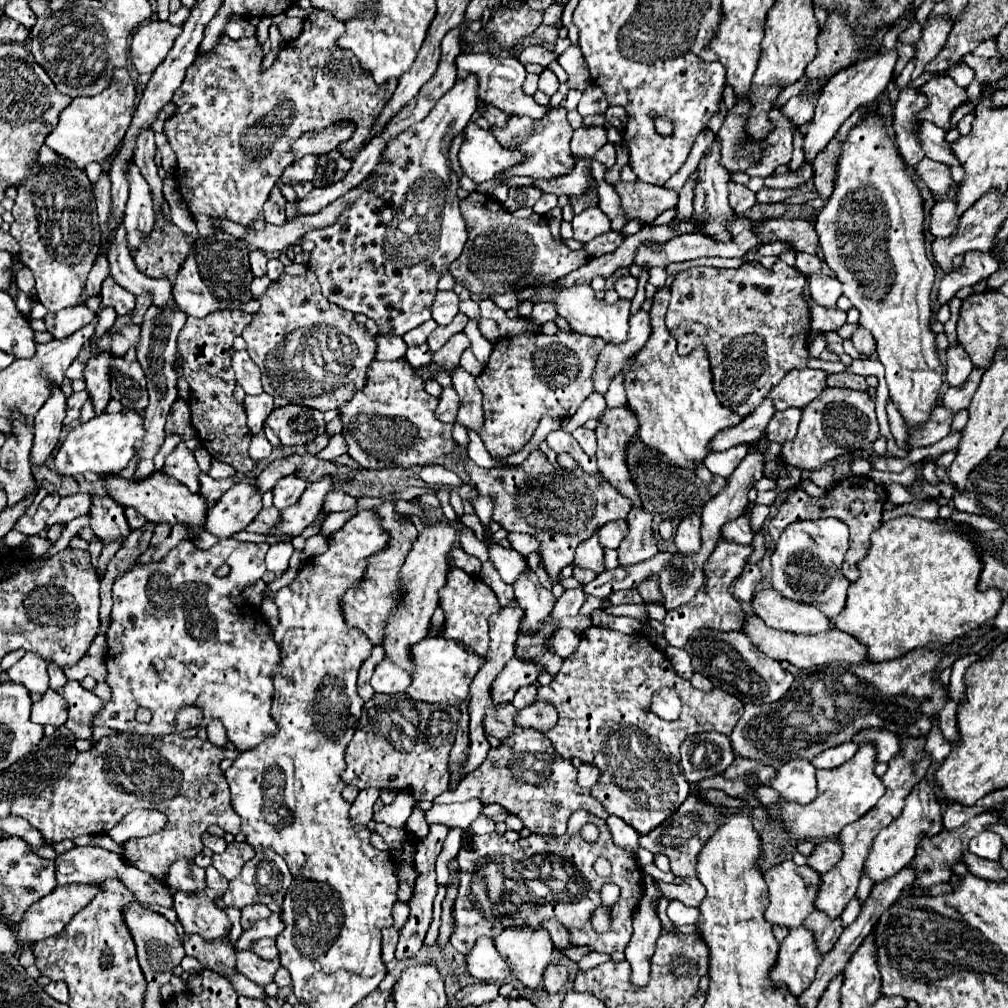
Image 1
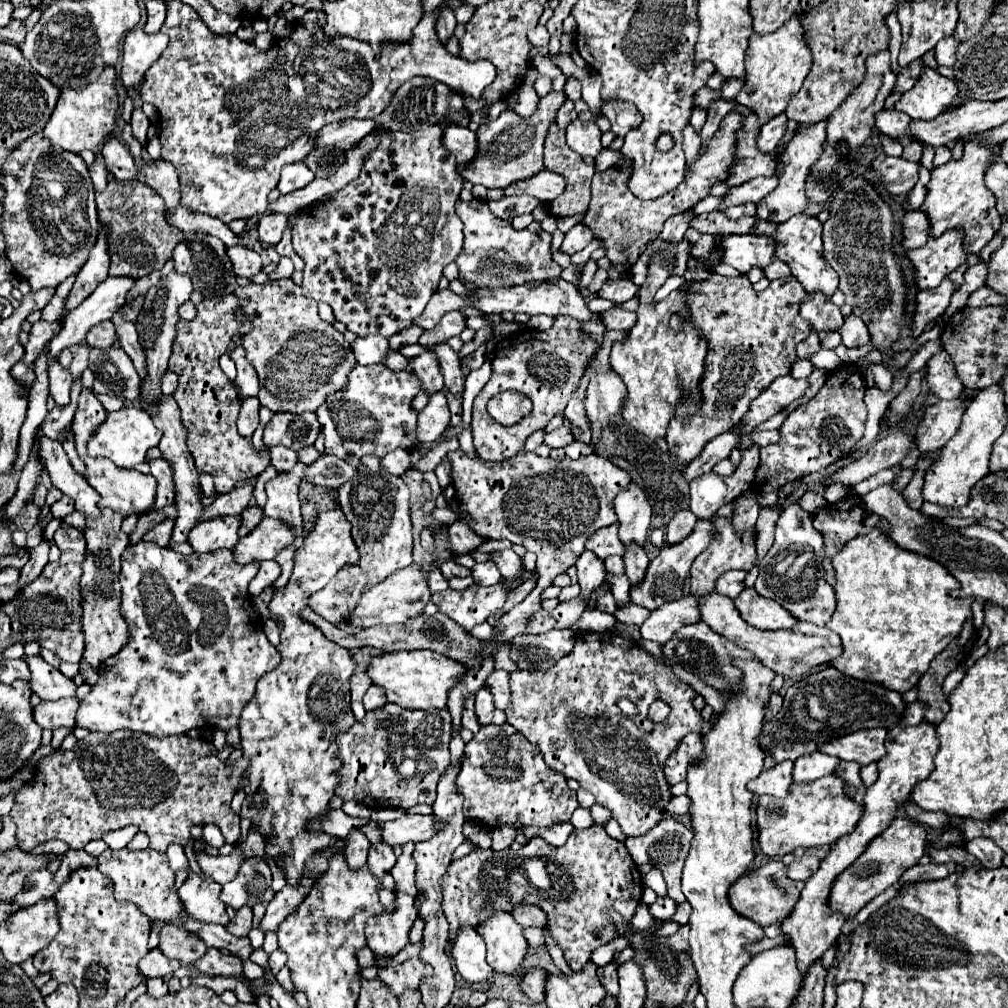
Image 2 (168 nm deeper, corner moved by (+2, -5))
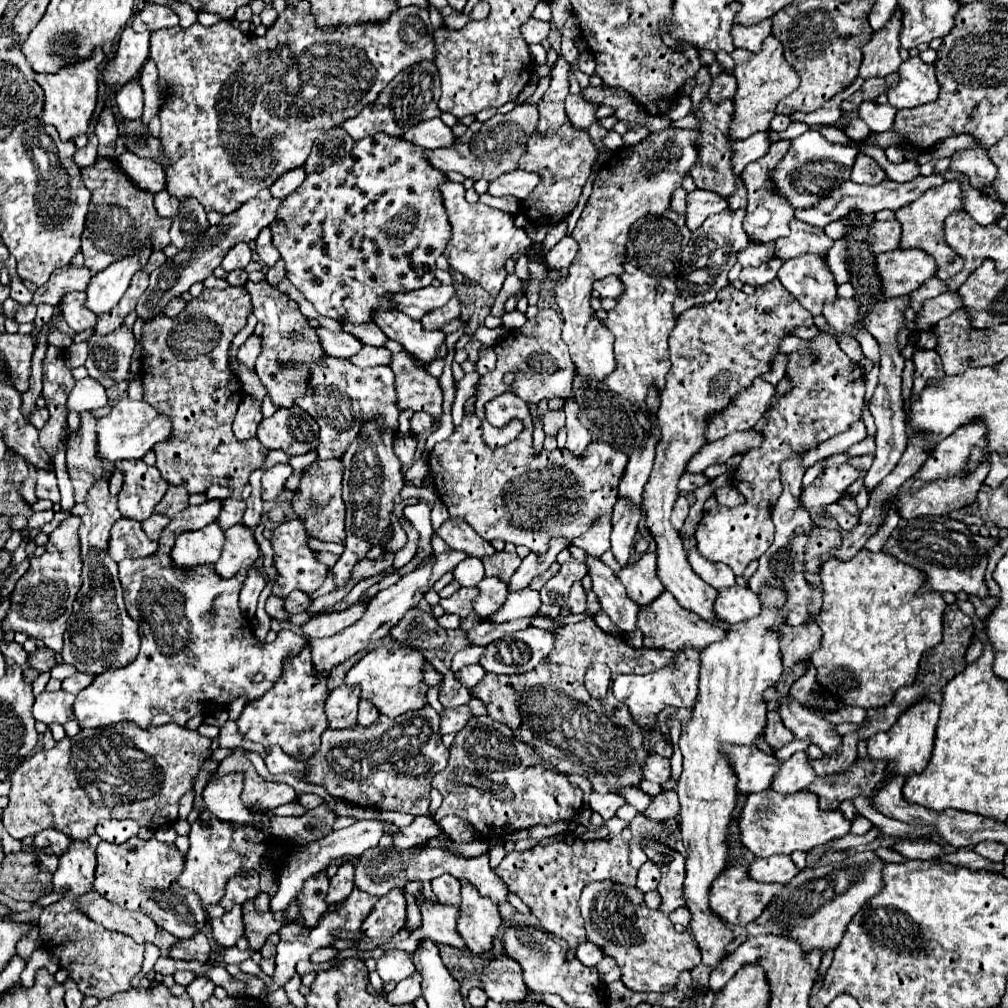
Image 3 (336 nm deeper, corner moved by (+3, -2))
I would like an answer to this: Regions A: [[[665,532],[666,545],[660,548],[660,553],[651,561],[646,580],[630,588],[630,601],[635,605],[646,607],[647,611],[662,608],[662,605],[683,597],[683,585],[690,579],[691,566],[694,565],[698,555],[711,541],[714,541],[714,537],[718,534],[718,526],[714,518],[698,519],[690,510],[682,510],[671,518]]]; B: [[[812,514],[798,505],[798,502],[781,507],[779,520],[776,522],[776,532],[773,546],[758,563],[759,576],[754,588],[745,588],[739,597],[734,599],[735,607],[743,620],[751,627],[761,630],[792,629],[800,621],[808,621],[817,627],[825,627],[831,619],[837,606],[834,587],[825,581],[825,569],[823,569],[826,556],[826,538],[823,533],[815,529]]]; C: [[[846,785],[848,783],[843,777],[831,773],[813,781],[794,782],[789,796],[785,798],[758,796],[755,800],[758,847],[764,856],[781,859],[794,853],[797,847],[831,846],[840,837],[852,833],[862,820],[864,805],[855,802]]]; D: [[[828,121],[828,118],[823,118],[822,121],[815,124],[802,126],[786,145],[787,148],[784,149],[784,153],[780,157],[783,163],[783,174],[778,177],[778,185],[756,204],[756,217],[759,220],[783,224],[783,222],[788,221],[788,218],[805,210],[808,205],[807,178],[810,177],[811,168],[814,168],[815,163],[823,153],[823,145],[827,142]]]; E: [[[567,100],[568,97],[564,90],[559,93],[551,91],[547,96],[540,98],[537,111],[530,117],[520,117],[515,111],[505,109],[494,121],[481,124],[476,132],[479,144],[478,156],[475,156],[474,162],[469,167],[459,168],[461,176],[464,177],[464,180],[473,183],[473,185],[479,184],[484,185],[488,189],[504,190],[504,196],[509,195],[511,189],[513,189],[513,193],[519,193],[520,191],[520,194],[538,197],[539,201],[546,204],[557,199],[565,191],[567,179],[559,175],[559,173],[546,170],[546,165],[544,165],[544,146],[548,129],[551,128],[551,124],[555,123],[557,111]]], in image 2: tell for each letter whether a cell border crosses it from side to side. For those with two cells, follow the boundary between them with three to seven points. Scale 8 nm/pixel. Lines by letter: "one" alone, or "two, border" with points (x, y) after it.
A: two, border (698, 519), (685, 538), (677, 543), (666, 544)
B: two, border (753, 588), (764, 596), (776, 600), (799, 621)
C: one
D: one
E: two, border (545, 170), (537, 172), (528, 179), (518, 180), (503, 189)

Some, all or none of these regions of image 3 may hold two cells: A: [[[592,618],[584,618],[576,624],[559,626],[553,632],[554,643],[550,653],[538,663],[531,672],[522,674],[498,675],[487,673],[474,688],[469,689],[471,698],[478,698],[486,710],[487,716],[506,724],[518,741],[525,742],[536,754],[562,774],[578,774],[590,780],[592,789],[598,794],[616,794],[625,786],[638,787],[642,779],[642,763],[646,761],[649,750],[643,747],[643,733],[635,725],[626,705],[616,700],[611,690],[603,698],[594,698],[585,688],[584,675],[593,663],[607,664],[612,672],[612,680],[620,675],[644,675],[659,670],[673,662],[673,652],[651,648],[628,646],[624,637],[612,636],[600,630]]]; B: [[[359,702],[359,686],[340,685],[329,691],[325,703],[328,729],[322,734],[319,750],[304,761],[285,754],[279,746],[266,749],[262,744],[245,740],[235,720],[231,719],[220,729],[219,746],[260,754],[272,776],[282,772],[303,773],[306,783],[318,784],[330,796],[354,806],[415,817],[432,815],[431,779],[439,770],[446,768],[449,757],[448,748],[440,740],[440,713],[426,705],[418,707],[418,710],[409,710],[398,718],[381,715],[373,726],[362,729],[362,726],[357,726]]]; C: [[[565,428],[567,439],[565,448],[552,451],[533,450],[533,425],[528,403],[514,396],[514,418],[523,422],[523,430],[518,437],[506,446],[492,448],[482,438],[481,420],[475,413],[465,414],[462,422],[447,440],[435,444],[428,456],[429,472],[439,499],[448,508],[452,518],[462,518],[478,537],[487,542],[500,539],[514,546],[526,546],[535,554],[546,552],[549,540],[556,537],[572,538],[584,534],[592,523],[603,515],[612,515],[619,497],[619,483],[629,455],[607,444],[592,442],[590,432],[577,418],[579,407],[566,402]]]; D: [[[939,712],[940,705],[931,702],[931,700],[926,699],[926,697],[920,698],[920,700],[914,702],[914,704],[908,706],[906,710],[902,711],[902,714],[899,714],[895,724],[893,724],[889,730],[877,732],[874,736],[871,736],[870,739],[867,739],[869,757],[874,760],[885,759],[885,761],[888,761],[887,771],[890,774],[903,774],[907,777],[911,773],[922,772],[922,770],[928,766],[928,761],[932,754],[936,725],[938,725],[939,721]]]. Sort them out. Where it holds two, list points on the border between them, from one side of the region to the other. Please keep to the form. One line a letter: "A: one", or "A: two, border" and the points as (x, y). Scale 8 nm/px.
A: one
B: two, border (356, 725), (354, 724), (344, 729), (328, 729)
C: two, border (591, 440), (579, 457), (564, 449)
D: one

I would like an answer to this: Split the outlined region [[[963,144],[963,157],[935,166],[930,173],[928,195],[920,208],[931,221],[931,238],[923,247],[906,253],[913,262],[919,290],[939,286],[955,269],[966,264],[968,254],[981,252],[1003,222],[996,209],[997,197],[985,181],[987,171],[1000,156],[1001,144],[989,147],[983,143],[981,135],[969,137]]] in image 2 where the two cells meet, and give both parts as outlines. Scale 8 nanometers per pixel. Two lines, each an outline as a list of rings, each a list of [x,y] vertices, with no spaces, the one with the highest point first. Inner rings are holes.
[[[981,135],[969,137],[963,143],[965,153],[960,159],[935,166],[930,173],[928,195],[921,205],[931,221],[931,238],[940,237],[949,229],[960,229],[966,234],[964,246],[967,254],[978,254],[997,234],[1002,215],[997,212],[997,197],[986,185],[985,177],[991,165],[1000,156],[1001,144],[989,147],[983,143]]]
[[[949,229],[940,237],[930,238],[923,247],[907,251],[919,290],[935,289],[955,269],[966,264],[965,237],[963,230]]]

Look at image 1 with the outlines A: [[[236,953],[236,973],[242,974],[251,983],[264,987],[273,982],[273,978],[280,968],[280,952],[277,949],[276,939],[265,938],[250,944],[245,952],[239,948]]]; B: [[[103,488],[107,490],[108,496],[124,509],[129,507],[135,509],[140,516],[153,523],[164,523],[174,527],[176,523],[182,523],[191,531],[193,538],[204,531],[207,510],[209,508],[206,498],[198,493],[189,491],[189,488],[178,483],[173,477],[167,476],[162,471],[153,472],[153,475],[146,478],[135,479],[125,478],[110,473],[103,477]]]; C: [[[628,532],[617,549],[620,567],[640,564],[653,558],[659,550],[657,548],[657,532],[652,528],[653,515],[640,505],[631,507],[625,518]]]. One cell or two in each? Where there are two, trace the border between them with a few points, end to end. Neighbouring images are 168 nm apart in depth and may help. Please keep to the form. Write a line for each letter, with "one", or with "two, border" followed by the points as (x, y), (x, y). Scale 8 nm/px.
A: two, border (248, 949), (265, 959), (278, 958)
B: one
C: one

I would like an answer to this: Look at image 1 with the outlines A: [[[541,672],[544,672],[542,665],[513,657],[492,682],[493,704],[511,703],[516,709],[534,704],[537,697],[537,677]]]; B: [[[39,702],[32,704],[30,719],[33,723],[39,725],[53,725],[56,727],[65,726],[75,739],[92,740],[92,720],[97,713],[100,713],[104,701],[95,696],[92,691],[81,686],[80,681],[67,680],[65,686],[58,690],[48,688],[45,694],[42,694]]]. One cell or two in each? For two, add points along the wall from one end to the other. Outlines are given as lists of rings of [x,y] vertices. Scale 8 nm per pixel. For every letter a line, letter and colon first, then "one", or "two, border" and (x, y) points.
A: two, border (536, 685), (528, 684), (521, 686), (514, 693), (510, 700), (511, 702)
B: two, border (55, 691), (62, 696), (67, 704), (67, 718), (64, 721), (64, 725)

